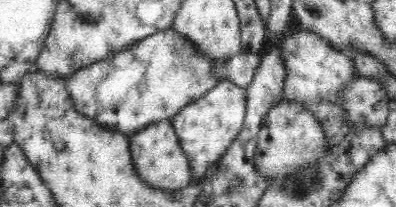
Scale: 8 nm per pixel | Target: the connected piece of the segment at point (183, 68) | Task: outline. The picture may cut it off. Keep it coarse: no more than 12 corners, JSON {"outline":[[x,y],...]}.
{"outline":[[168,28],[76,71],[76,111],[132,136],[260,52],[223,65]]}

